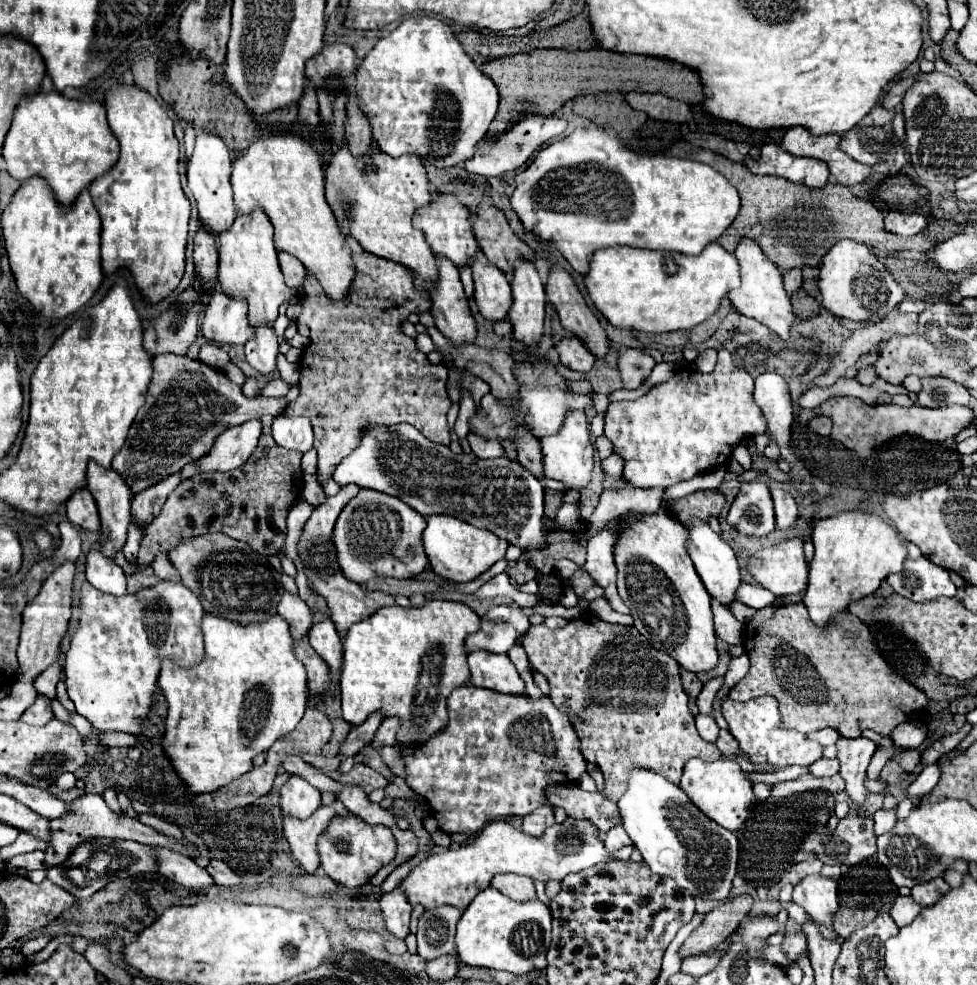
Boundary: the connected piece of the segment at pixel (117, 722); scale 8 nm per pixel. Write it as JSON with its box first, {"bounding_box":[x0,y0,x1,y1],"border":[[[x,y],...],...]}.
{"bounding_box":[64,579,204,735],"border":[[[160,579],[152,587],[142,587],[136,593],[122,597],[98,593],[88,581],[80,587],[80,619],[66,651],[64,675],[68,697],[74,701],[76,711],[86,717],[100,731],[124,731],[138,735],[142,721],[148,717],[152,705],[152,693],[160,673],[160,661],[164,657],[174,659],[180,667],[190,667],[202,659],[202,631],[200,617],[204,615],[200,599],[182,583]]]}

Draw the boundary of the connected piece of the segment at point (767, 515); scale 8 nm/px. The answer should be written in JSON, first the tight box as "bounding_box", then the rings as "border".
{"bounding_box":[728,481,776,535],"border":[[[744,481],[730,511],[728,525],[742,535],[768,535],[776,529],[772,497],[766,483]]]}

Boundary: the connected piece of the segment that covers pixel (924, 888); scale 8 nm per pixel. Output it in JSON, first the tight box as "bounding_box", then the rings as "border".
{"bounding_box":[912,877,950,907],"border":[[[936,877],[936,879],[930,879],[930,881],[926,881],[926,883],[914,885],[912,897],[914,897],[922,907],[928,907],[928,905],[934,905],[948,889],[950,889],[948,883],[946,883],[942,877]]]}

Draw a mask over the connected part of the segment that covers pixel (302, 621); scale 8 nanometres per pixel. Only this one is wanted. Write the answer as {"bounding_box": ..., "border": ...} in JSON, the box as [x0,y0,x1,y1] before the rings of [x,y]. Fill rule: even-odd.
{"bounding_box":[278,591,314,639],"border":[[[284,591],[282,599],[278,601],[278,615],[282,615],[288,621],[294,639],[306,635],[310,623],[314,623],[308,605],[302,601],[300,595],[292,595],[290,591]]]}

